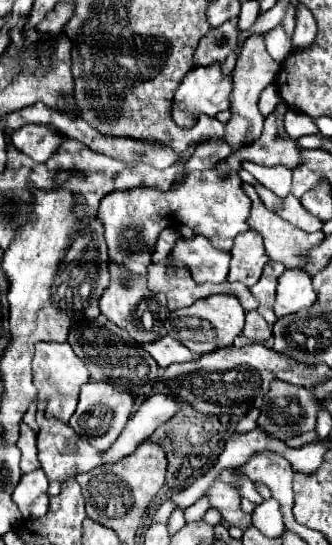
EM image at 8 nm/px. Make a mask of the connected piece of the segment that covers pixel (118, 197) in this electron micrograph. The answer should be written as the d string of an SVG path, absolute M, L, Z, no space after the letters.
M206 169L200 173L190 173L182 185L166 193L148 187L114 191L102 199L98 217L104 223L104 235L106 235L110 259L114 259L114 263L122 263L122 267L134 271L134 275L146 277L146 271L152 265L150 251L154 251L154 243L160 231L170 227L172 221L174 225L188 225L196 235L204 235L206 239L210 239L214 247L222 251L230 251L234 237L250 229L246 223L250 215L250 207L252 201L242 191L242 179L236 173L222 177L218 169Z

